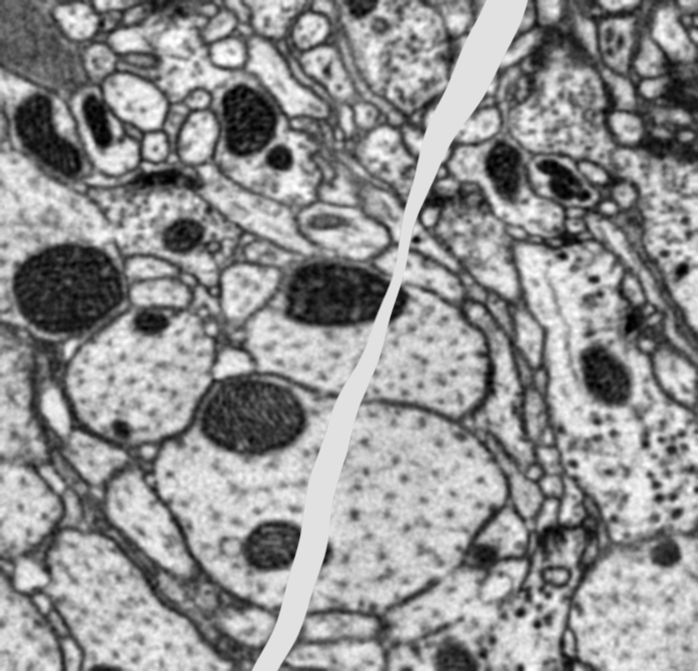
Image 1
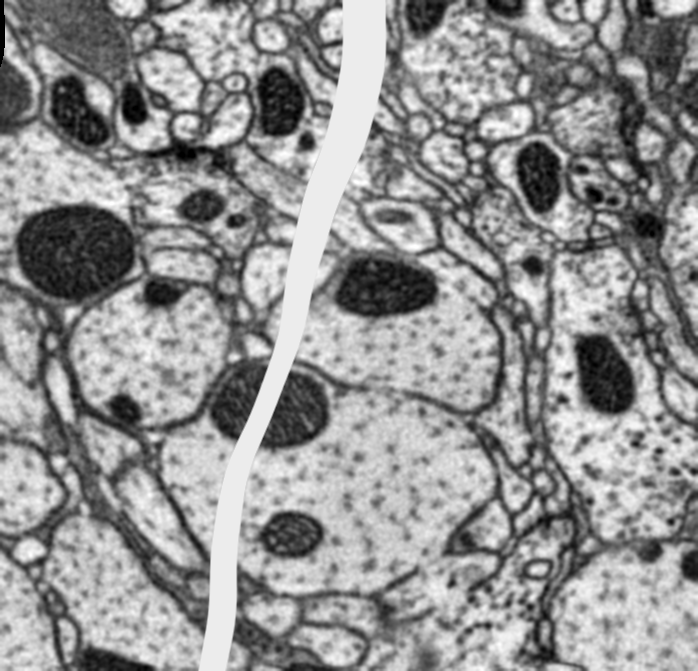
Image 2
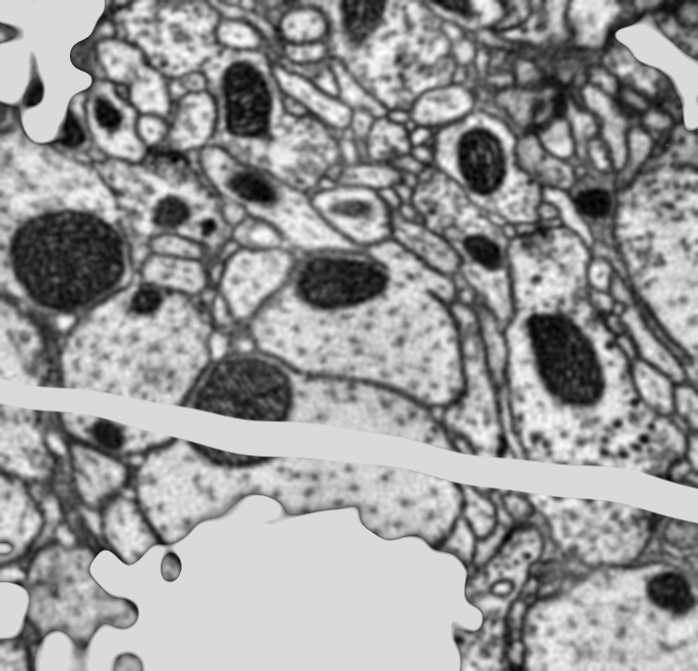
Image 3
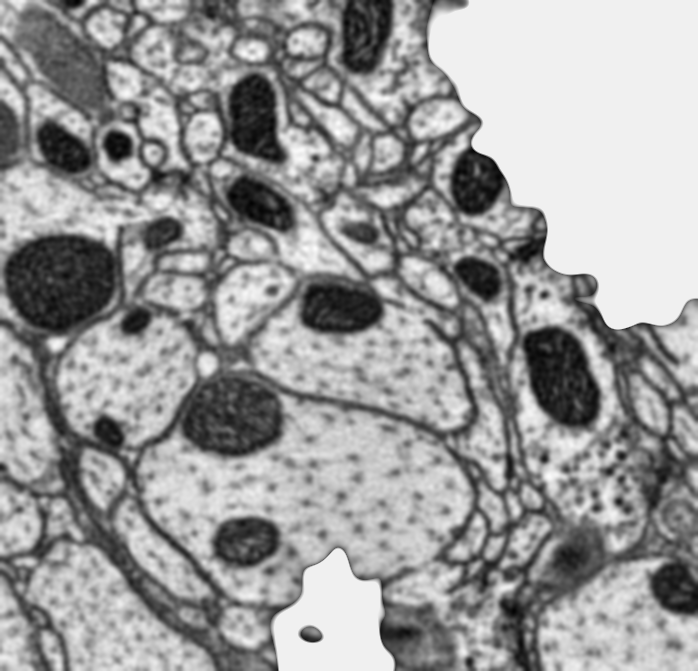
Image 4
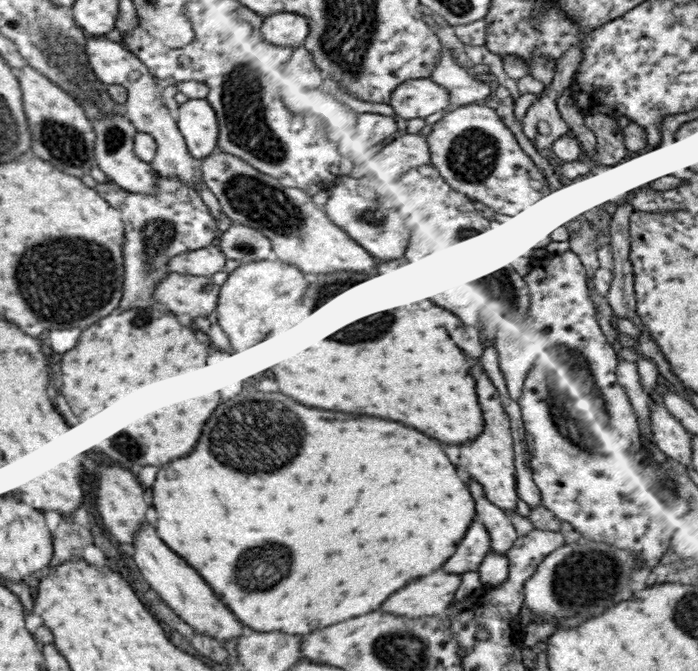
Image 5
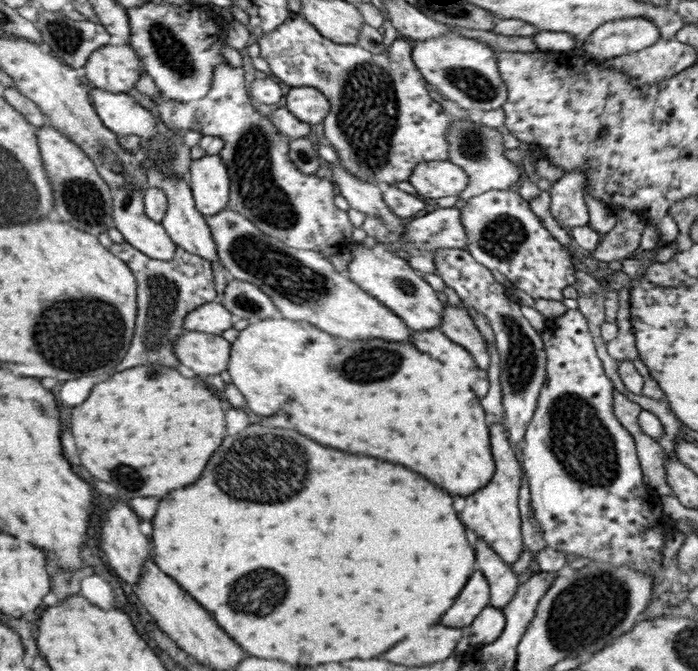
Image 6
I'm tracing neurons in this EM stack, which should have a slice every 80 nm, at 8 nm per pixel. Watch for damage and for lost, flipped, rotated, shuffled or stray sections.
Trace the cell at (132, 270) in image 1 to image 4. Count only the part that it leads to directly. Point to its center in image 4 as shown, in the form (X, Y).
(192, 263)

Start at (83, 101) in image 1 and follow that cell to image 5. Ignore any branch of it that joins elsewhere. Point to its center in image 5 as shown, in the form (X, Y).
(115, 151)

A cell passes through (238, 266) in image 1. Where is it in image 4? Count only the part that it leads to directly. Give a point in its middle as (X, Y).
(244, 295)

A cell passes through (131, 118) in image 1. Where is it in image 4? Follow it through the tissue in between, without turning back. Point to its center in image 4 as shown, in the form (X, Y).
(156, 117)

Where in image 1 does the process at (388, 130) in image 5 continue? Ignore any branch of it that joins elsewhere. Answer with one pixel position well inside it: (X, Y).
(383, 153)

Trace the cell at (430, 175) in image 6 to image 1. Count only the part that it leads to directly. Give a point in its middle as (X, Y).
(475, 126)

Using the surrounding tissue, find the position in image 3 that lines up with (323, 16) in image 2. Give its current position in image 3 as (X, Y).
(290, 12)

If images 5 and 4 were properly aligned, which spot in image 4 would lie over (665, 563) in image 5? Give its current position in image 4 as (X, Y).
(646, 538)

